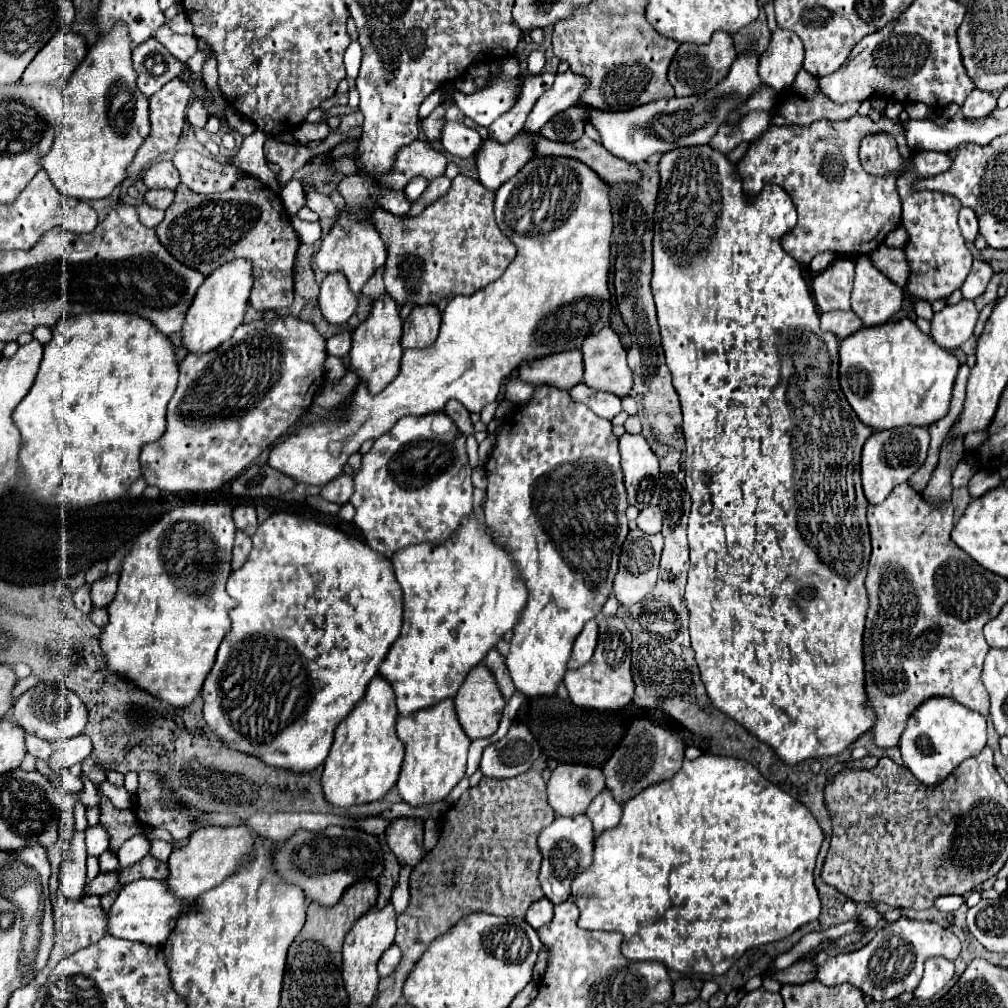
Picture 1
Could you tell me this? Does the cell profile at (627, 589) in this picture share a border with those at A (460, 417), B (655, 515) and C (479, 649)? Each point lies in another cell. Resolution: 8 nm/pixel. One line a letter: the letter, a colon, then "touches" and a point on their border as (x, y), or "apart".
A: apart
B: touches (648, 533)
C: apart

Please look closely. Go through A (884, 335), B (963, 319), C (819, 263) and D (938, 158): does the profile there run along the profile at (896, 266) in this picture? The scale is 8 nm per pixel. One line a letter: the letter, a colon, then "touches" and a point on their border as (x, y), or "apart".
A: apart
B: apart
C: apart
D: touches (909, 267)

